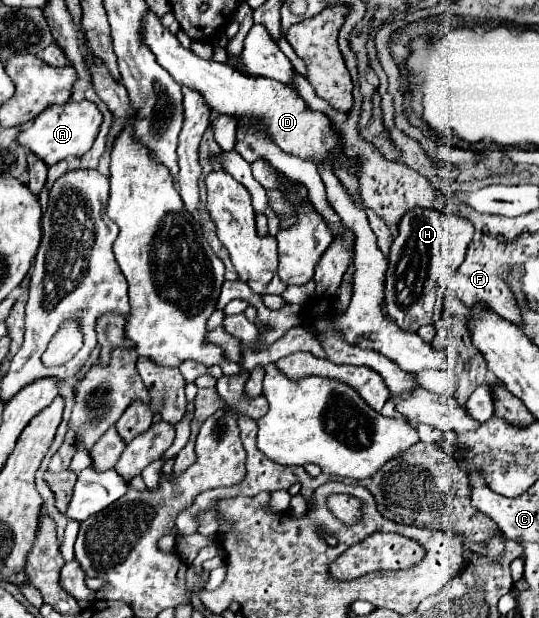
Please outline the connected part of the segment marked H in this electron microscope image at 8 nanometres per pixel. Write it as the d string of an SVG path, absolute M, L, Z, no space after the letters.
M420 206L402 216L398 236L390 246L386 270L386 310L402 330L416 332L420 326L434 324L442 316L442 296L446 284L464 262L472 238L474 224L462 216Z

